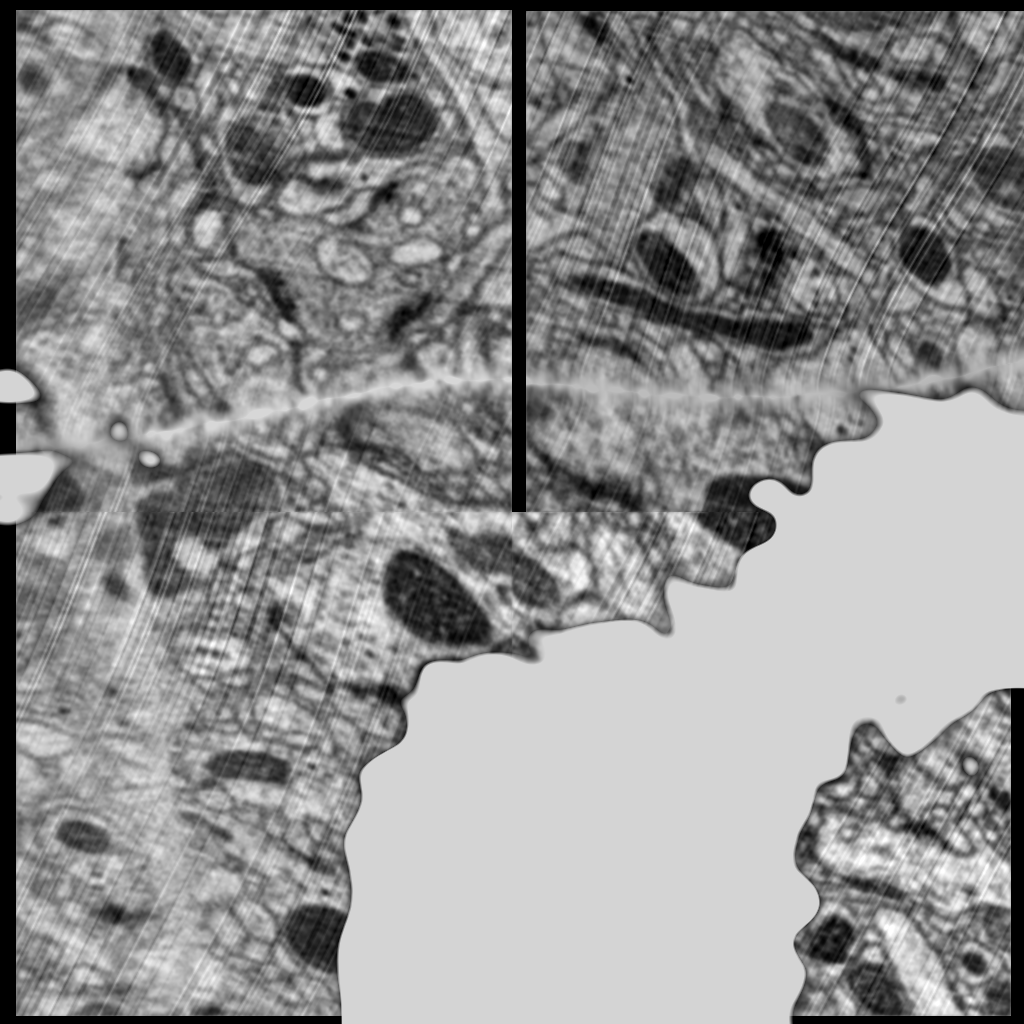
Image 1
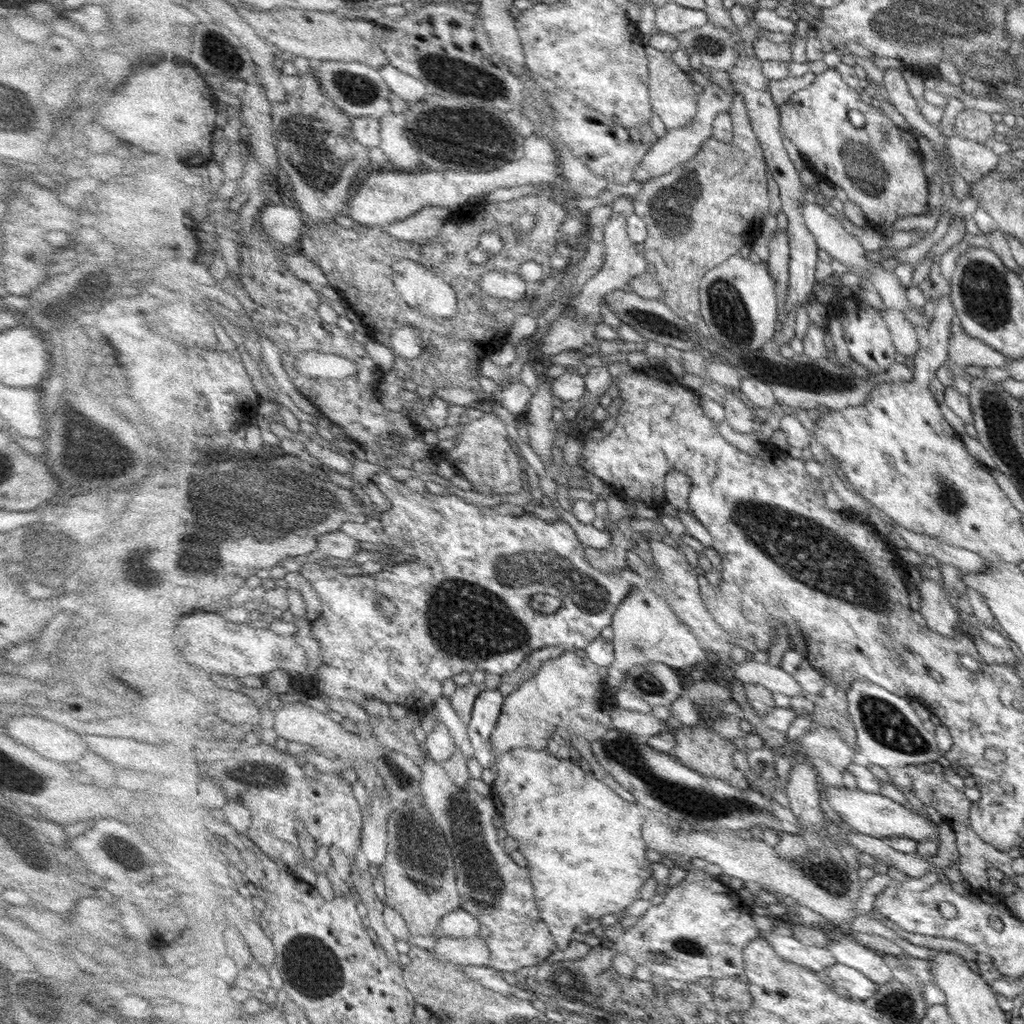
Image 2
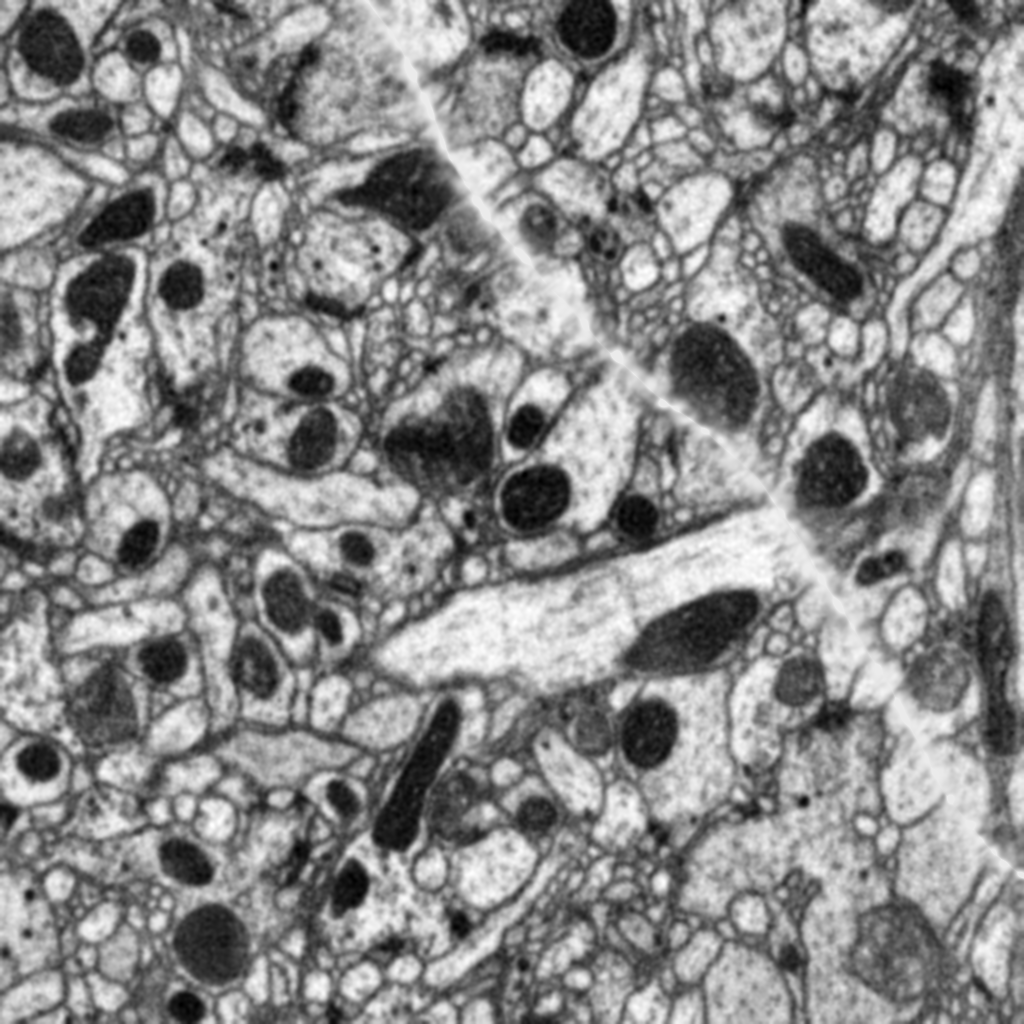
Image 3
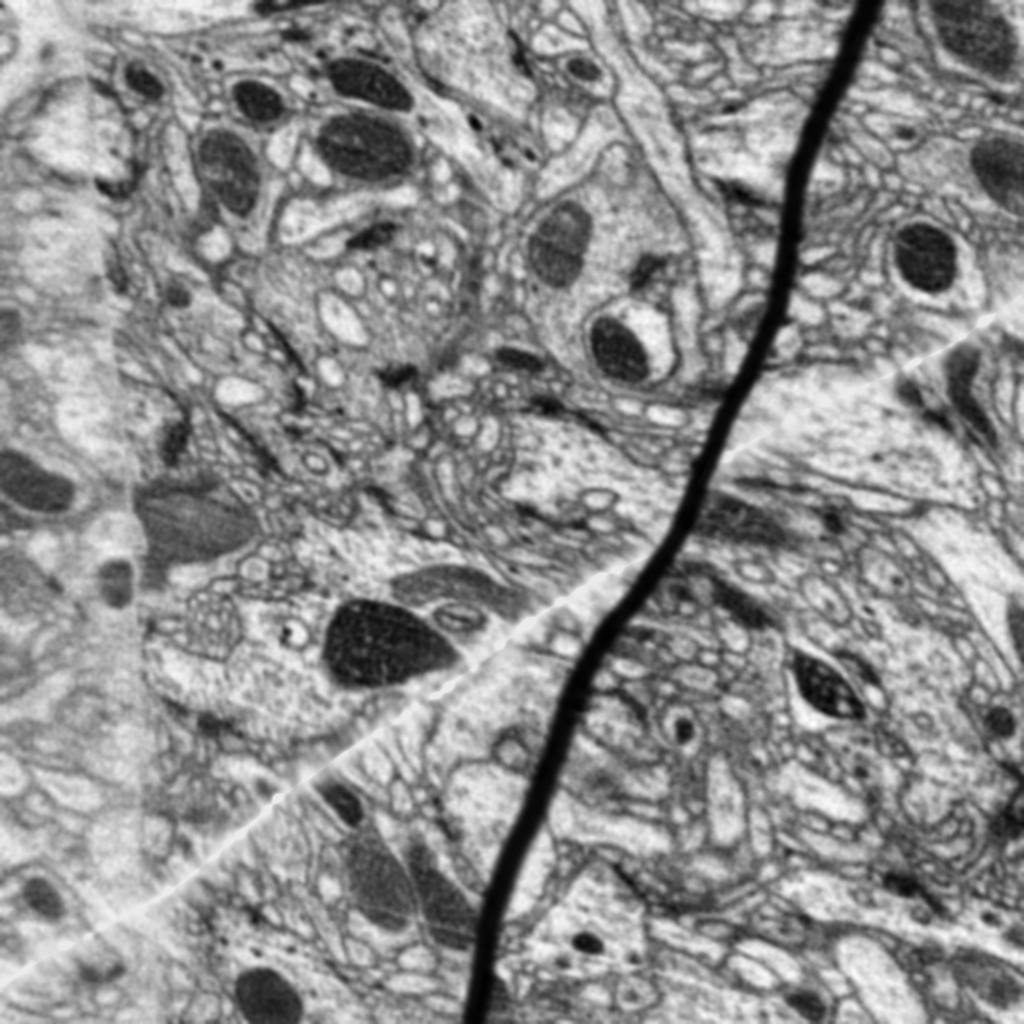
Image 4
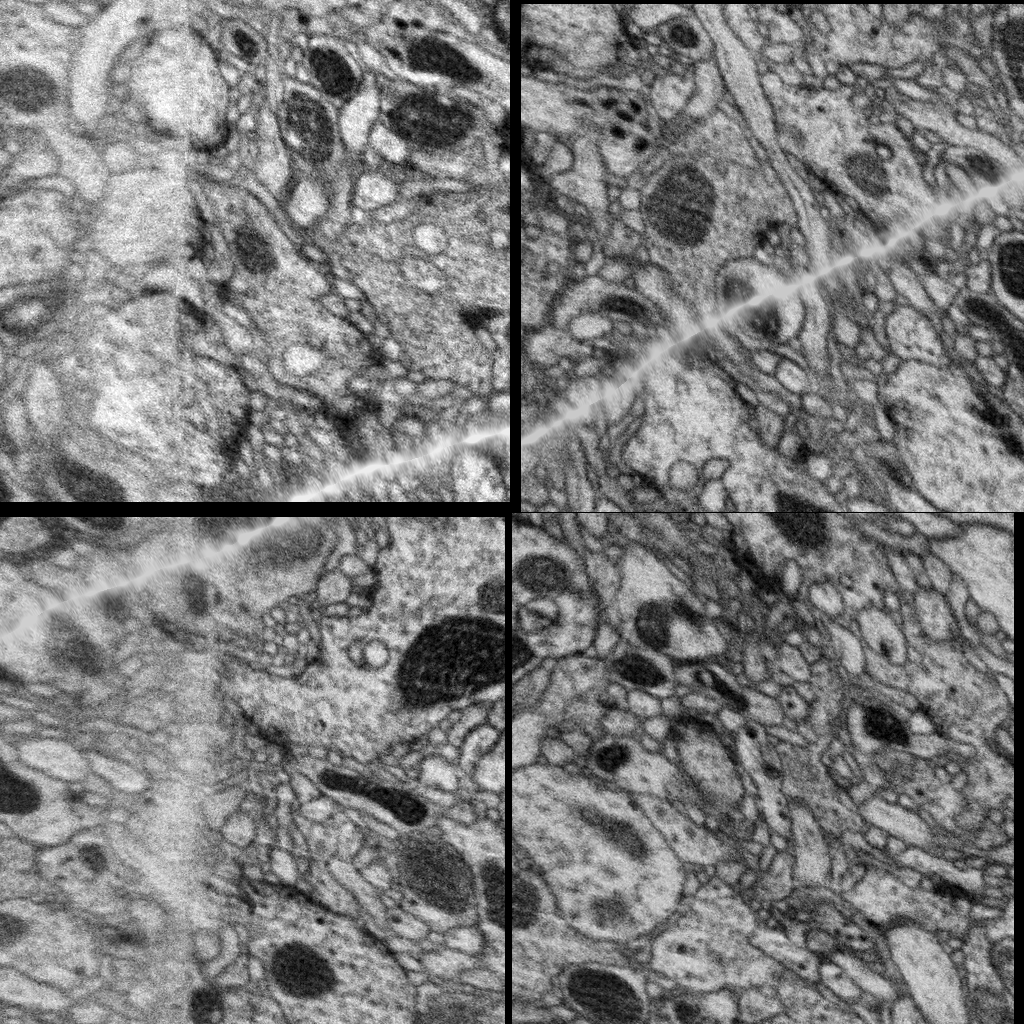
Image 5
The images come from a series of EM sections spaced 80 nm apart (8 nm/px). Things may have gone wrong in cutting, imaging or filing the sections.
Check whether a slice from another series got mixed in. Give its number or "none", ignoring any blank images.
3

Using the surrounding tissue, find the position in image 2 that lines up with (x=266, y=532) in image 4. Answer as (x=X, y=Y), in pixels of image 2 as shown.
(x=345, y=508)

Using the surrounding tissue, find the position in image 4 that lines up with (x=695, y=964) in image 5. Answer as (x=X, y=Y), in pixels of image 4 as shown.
(x=566, y=952)

